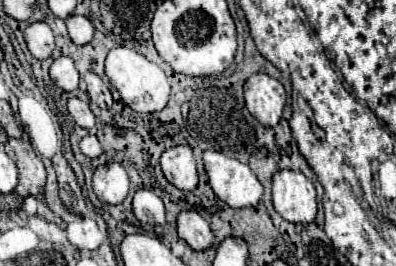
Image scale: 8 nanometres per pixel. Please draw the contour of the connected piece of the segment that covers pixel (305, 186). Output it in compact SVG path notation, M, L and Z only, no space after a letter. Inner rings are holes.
M281 169L273 175L273 205L275 211L291 223L313 223L317 215L315 187L303 175L291 169Z

